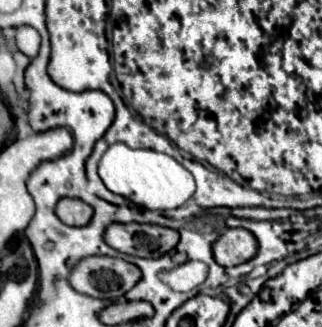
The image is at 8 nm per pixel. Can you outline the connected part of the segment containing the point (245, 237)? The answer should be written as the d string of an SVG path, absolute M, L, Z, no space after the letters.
M226 229L212 245L218 265L234 267L256 255L256 237L246 229Z

